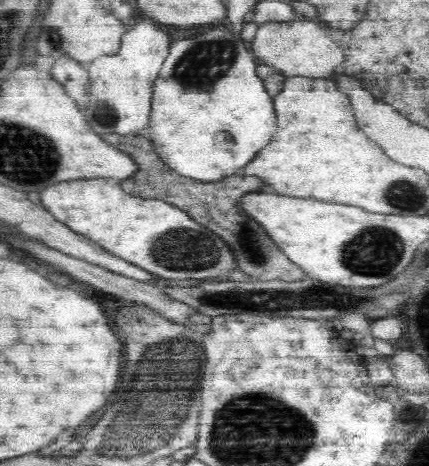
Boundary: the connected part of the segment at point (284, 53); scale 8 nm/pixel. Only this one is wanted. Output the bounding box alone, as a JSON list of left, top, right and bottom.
[248,17,344,78]

